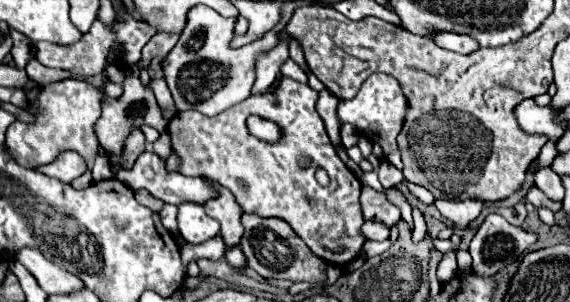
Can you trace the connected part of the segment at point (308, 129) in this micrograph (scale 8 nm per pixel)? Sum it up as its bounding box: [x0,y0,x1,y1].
[169,78,367,266]

